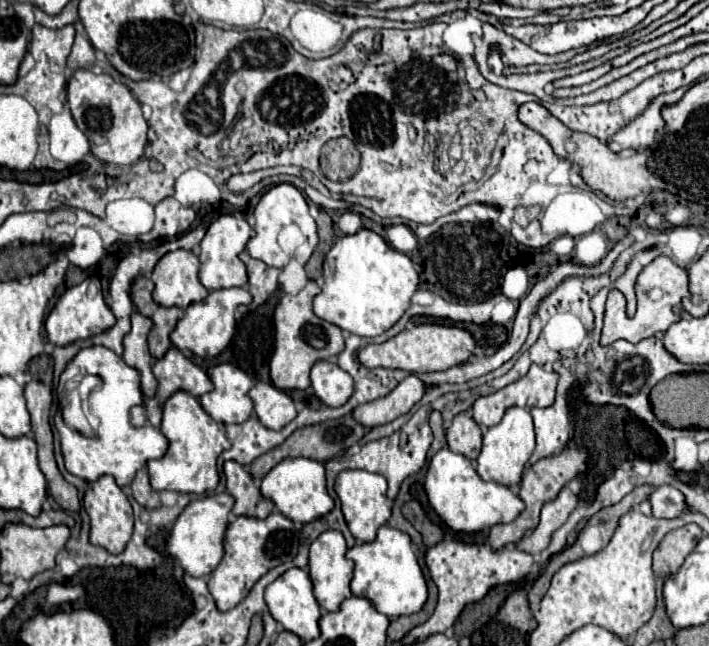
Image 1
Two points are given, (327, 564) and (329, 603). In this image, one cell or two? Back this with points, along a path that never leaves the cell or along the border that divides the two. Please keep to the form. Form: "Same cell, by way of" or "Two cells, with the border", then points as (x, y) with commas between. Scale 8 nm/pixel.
Same cell, by way of (334, 586)

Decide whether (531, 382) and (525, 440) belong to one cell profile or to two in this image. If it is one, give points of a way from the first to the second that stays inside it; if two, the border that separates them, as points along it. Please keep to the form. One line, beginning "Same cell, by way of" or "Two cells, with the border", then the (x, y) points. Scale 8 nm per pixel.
Two cells, with the border (484, 431), (498, 424), (501, 418), (503, 418), (505, 410), (511, 408), (511, 406), (530, 409)

